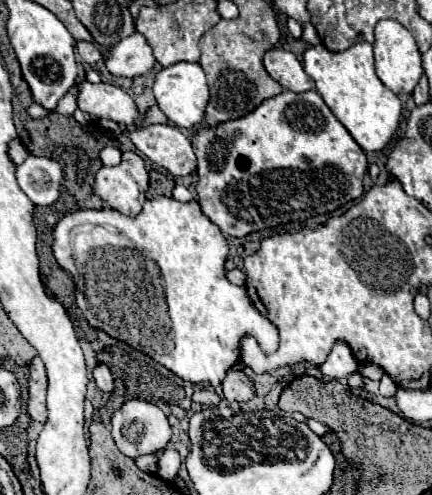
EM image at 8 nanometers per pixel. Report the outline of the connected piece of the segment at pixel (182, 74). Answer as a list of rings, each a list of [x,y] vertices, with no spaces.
[[[173,63],[169,67],[163,67],[157,75],[155,75],[155,83],[153,83],[153,95],[155,101],[159,105],[159,109],[167,115],[169,121],[173,121],[177,127],[185,127],[185,129],[193,129],[201,123],[203,115],[205,115],[205,105],[209,101],[209,87],[205,81],[205,73],[201,69],[199,63]]]

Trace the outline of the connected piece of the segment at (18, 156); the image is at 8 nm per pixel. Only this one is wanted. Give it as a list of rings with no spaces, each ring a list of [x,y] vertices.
[[[13,139],[11,143],[9,143],[9,157],[11,157],[11,161],[15,163],[15,165],[21,165],[25,159],[27,159],[27,155],[29,155],[29,151],[21,145],[21,141],[19,139]]]

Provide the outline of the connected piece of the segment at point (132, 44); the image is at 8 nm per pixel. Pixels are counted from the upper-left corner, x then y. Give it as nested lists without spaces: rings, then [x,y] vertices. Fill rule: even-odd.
[[[141,33],[121,39],[105,55],[105,67],[115,77],[135,77],[147,73],[155,63],[151,47]]]

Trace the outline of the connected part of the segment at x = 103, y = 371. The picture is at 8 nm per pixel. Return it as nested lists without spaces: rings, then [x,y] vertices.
[[[97,363],[95,371],[93,371],[93,377],[95,377],[99,389],[103,389],[103,391],[111,391],[111,387],[113,387],[113,385],[111,385],[111,383],[113,383],[113,377],[111,377],[111,373],[107,371],[107,367],[105,367],[103,363]]]

